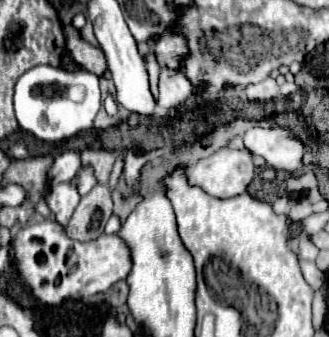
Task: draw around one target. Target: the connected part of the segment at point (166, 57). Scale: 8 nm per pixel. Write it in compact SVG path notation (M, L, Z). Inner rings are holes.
M170 31L164 33L160 39L154 39L152 51L156 53L160 65L174 67L176 71L182 71L182 69L180 69L180 59L188 53L188 49L186 49L186 39L184 39L182 35L170 33Z

